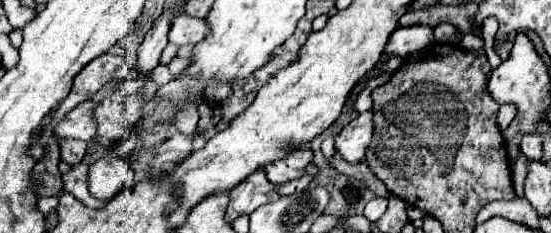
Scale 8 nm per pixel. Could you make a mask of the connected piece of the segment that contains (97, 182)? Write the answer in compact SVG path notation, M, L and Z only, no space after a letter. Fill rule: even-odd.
M103 156L89 166L89 192L103 202L109 202L121 188L133 187L134 171L121 156Z

